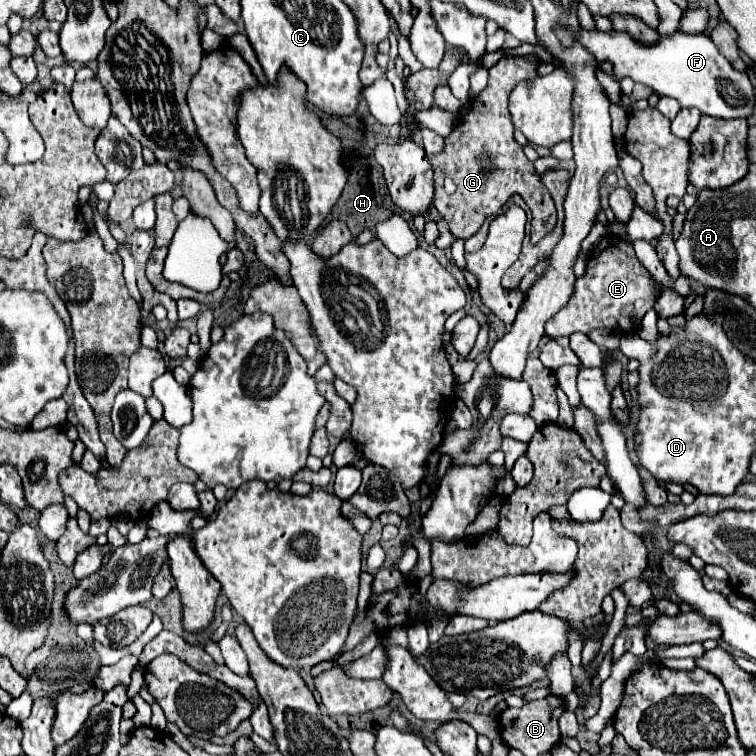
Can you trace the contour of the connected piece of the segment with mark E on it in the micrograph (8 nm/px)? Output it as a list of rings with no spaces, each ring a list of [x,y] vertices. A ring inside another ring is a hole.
[[[600,242],[596,256],[586,262],[586,272],[574,284],[570,300],[546,322],[546,334],[550,338],[570,336],[572,332],[590,334],[594,328],[616,330],[616,334],[634,332],[644,314],[654,306],[654,284],[650,272],[634,256],[634,250],[626,242]]]

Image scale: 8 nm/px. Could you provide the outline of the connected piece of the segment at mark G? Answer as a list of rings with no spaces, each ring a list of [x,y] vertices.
[[[504,56],[488,72],[490,80],[486,90],[472,102],[472,110],[460,116],[446,138],[444,152],[430,158],[434,168],[434,206],[450,226],[452,236],[474,236],[488,216],[502,210],[506,198],[520,194],[532,213],[531,242],[538,244],[554,230],[556,208],[532,162],[514,140],[514,126],[508,112],[508,94],[512,88],[536,76],[536,56]]]

